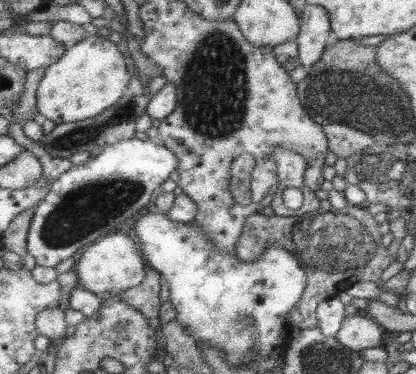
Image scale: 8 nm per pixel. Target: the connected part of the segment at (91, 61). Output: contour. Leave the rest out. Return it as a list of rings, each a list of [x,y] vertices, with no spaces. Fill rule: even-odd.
[[[88,28],[88,32],[83,39],[66,47],[64,55],[47,68],[37,89],[36,109],[41,119],[50,119],[57,125],[94,118],[100,112],[104,112],[106,108],[114,106],[127,93],[131,78],[130,73],[126,58],[118,51],[116,43],[101,37],[91,28]]]

